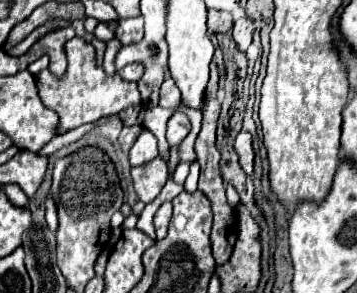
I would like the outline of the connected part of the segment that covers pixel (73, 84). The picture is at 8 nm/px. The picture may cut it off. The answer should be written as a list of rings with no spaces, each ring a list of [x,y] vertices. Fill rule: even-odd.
[[[73,37],[65,43],[65,55],[69,61],[65,77],[55,77],[49,71],[37,75],[39,97],[45,107],[55,109],[61,117],[61,133],[71,131],[83,123],[93,123],[100,118],[115,115],[127,107],[143,107],[137,83],[127,83],[118,73],[107,77],[101,67],[97,67],[95,49],[81,37]]]

